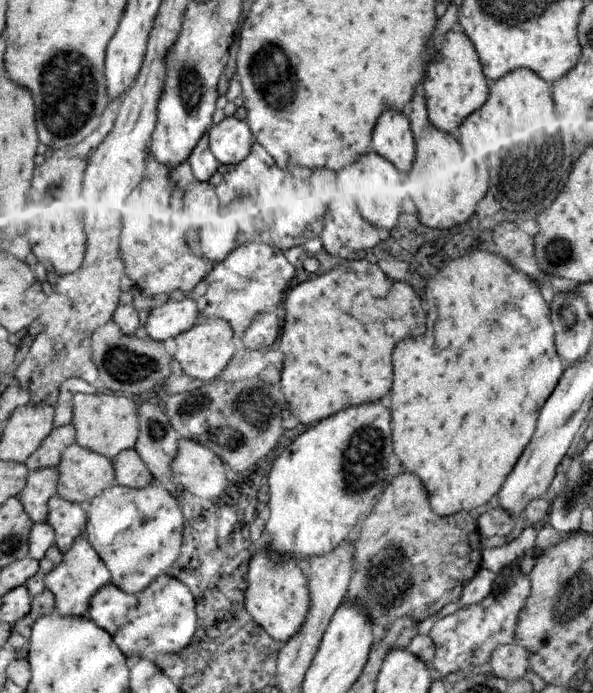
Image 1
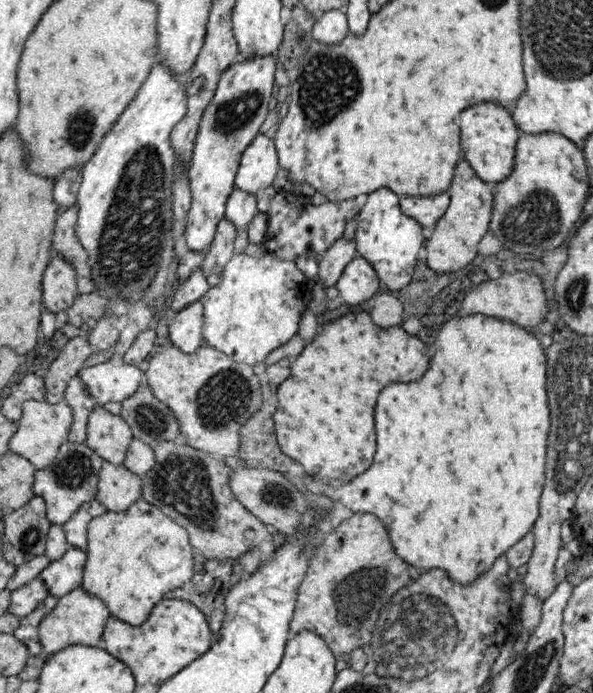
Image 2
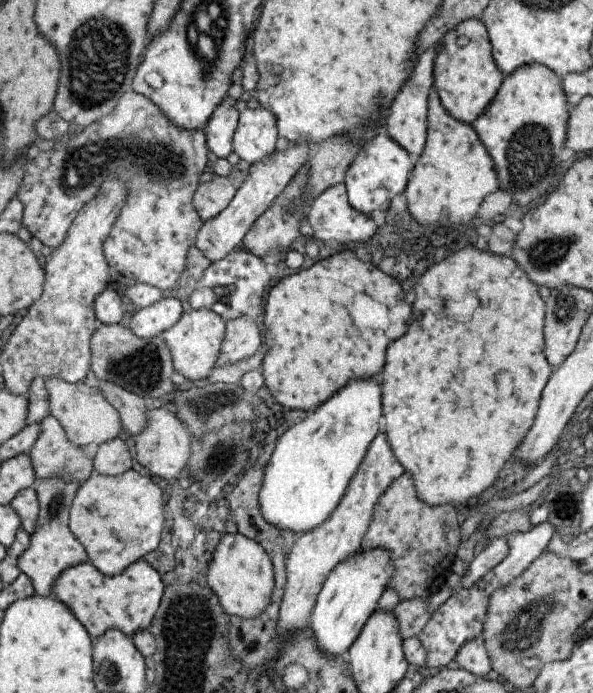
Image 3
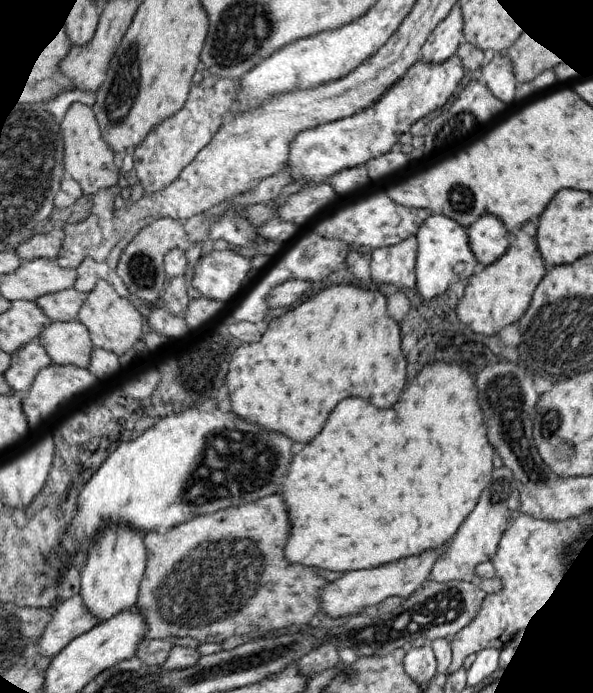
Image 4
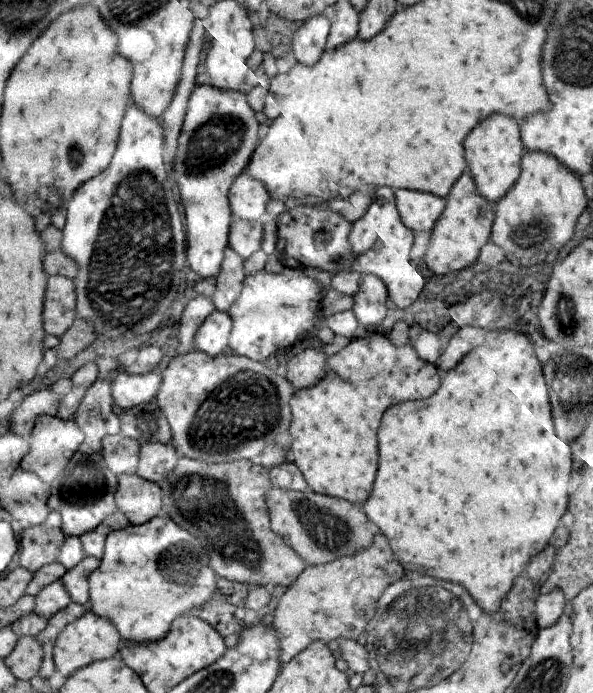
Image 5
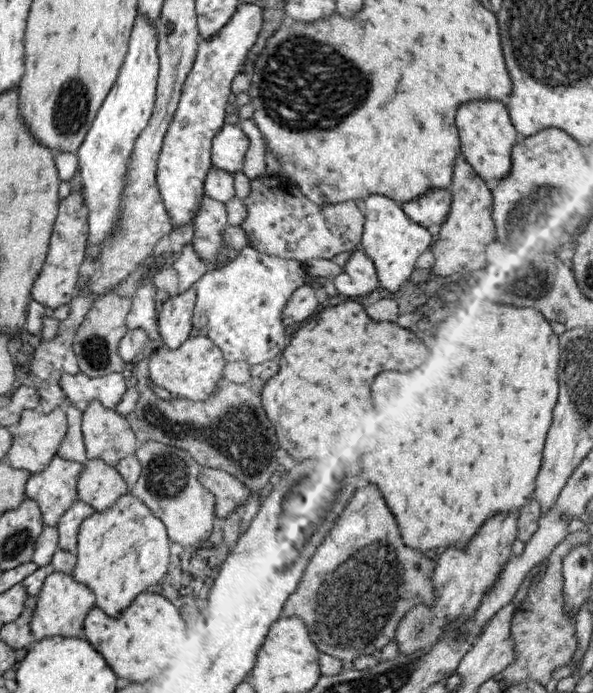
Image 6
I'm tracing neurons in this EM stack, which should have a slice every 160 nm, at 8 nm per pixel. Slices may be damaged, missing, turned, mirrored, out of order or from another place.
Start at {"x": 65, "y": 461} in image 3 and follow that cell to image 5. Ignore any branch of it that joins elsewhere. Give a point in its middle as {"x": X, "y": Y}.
{"x": 140, "y": 500}

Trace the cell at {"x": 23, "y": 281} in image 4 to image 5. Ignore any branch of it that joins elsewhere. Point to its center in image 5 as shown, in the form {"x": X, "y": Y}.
{"x": 53, "y": 442}

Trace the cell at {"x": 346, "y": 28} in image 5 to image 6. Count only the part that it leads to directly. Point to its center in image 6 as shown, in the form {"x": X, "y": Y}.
{"x": 349, "y": 0}

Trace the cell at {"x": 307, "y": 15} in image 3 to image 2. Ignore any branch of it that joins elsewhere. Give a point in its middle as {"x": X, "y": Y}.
{"x": 418, "y": 61}

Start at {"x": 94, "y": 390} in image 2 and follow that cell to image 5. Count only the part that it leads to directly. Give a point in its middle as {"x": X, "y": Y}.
{"x": 128, "y": 391}

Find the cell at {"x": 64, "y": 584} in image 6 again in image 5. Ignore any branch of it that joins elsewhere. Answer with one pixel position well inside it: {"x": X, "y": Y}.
{"x": 89, "y": 639}

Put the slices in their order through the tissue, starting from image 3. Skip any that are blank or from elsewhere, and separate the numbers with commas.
3, 1, 4, 6, 2, 5

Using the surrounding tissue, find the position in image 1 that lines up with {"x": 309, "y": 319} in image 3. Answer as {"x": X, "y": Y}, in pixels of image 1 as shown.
{"x": 315, "y": 317}

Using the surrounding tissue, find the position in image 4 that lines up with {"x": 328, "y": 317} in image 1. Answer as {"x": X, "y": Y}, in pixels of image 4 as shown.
{"x": 324, "y": 318}

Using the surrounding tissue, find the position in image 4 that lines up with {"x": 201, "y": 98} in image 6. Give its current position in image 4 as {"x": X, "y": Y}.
{"x": 384, "y": 126}

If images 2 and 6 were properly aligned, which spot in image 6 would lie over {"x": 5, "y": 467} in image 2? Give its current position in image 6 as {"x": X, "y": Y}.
{"x": 7, "y": 476}

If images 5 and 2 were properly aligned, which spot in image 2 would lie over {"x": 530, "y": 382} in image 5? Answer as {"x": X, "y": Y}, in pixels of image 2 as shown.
{"x": 534, "y": 395}

